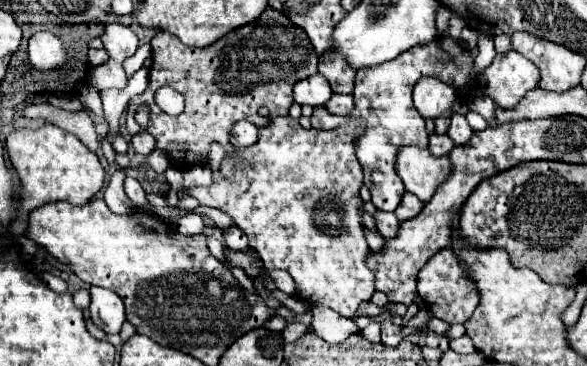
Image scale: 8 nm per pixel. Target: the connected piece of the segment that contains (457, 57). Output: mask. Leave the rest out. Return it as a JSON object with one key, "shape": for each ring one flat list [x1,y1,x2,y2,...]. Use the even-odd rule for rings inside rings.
{"shape":[[441,35,437,41,427,43,427,45,417,45,401,53,393,61,357,71,357,81,355,81,355,91,353,91,355,107,349,117,369,121,365,135,355,143,355,151,365,173,365,185,371,191,371,203,379,211,395,211,405,193,405,187,395,171,395,159,399,151,397,147,415,145,415,147,427,149,429,145,426,121,419,115,411,99,411,91,415,83,423,75,433,75,453,85,457,91,461,91,467,87,465,83,469,81,471,67,473,67,471,53,459,43,455,43,453,39]]}

